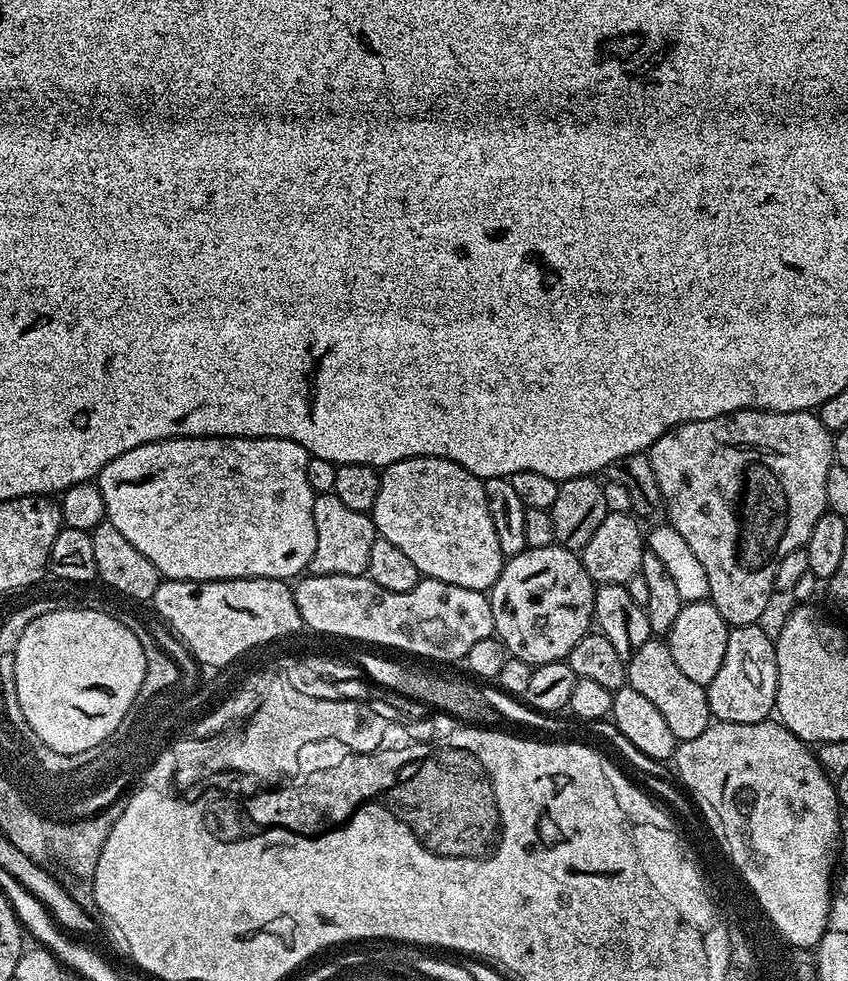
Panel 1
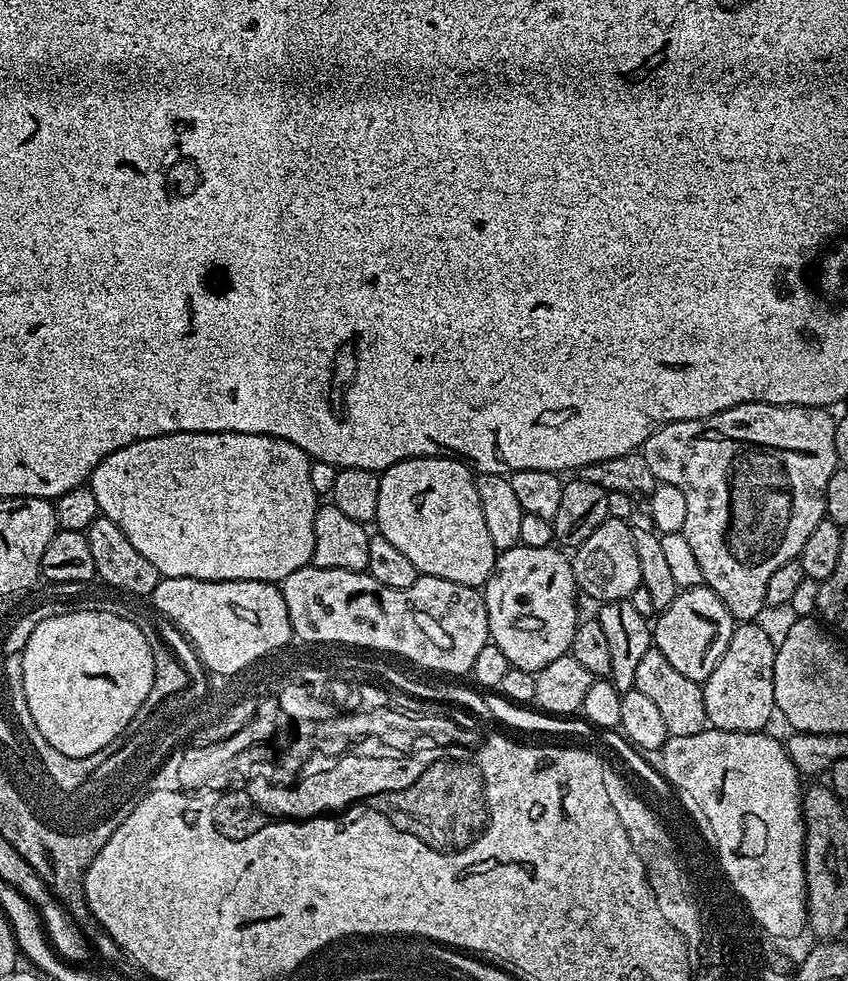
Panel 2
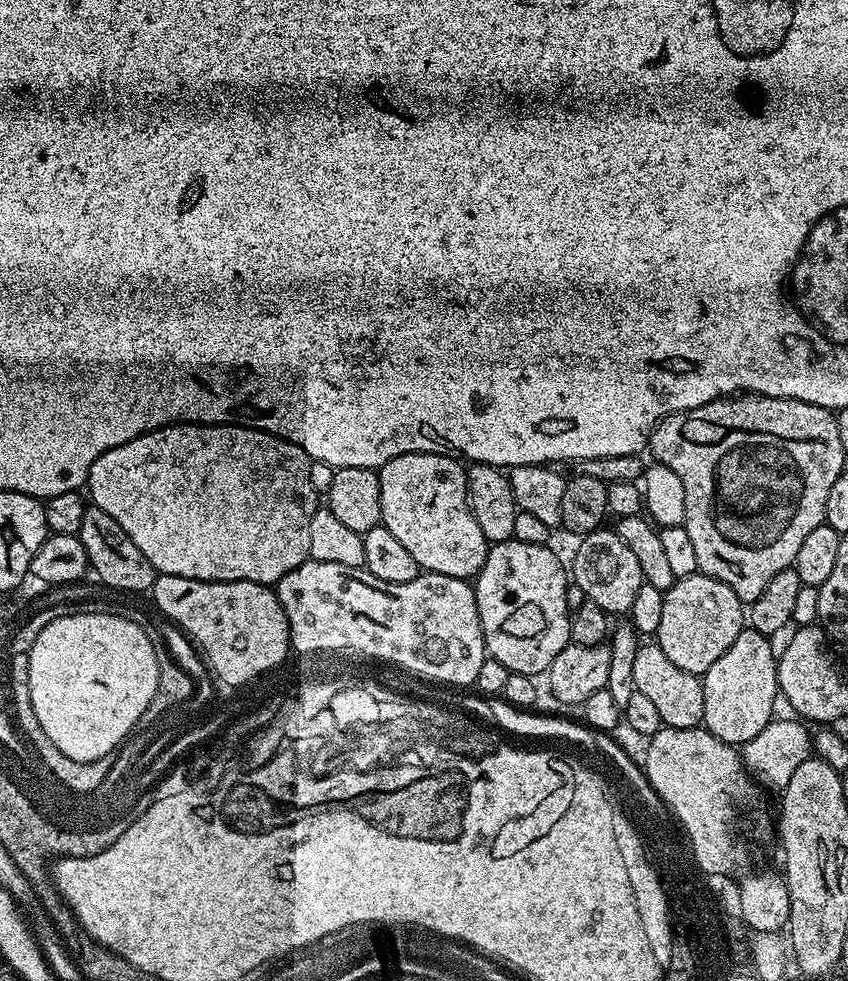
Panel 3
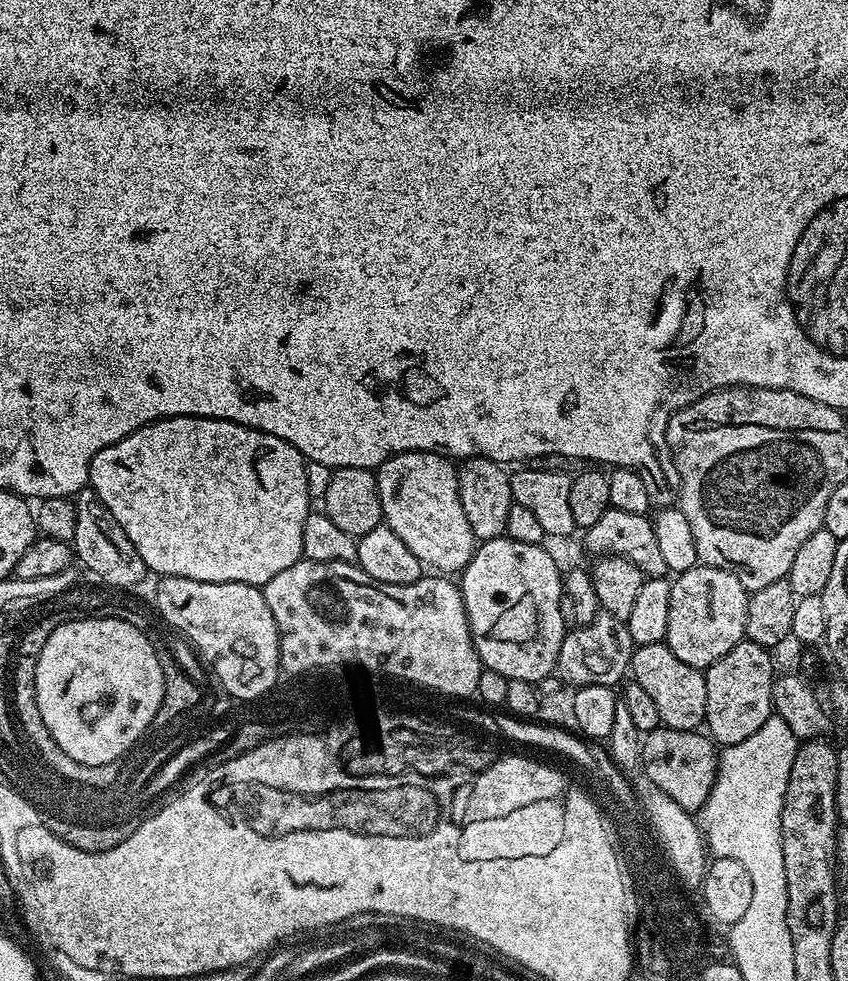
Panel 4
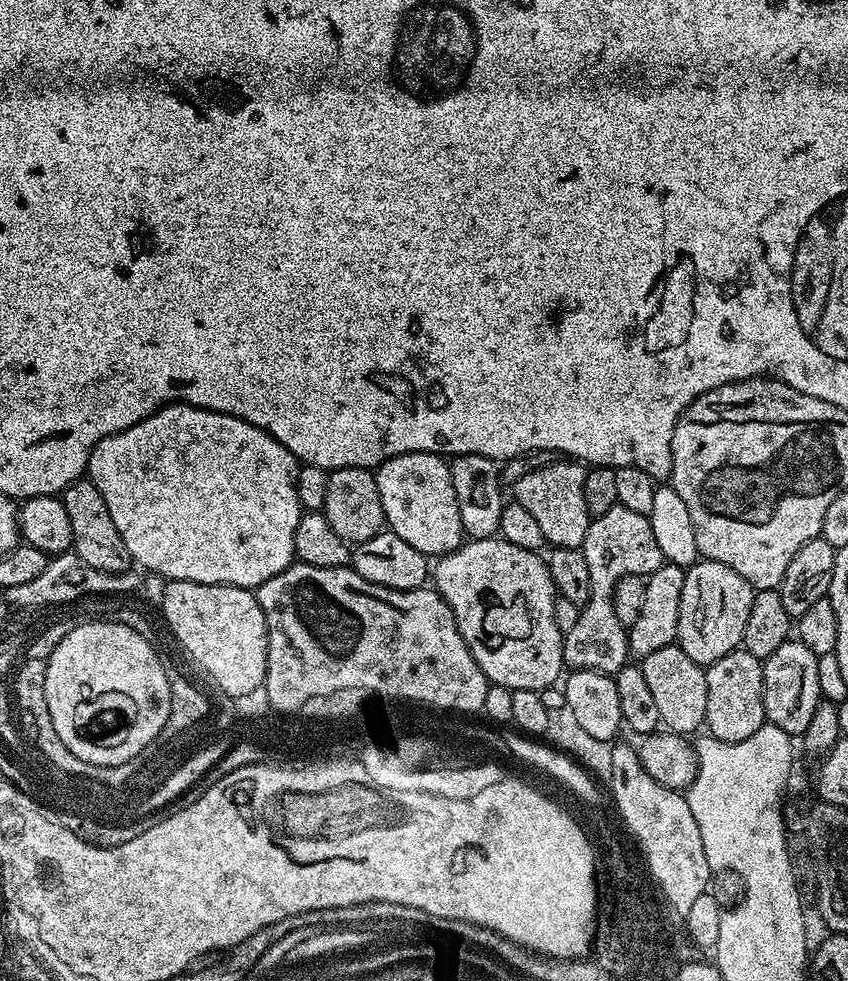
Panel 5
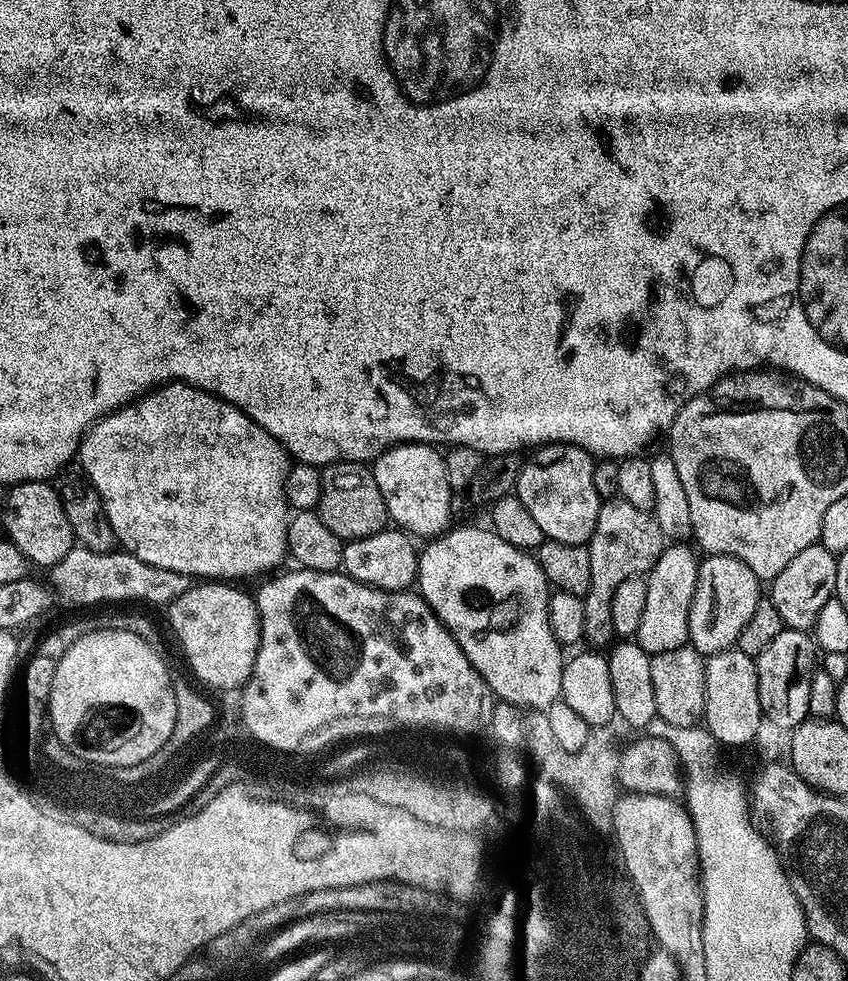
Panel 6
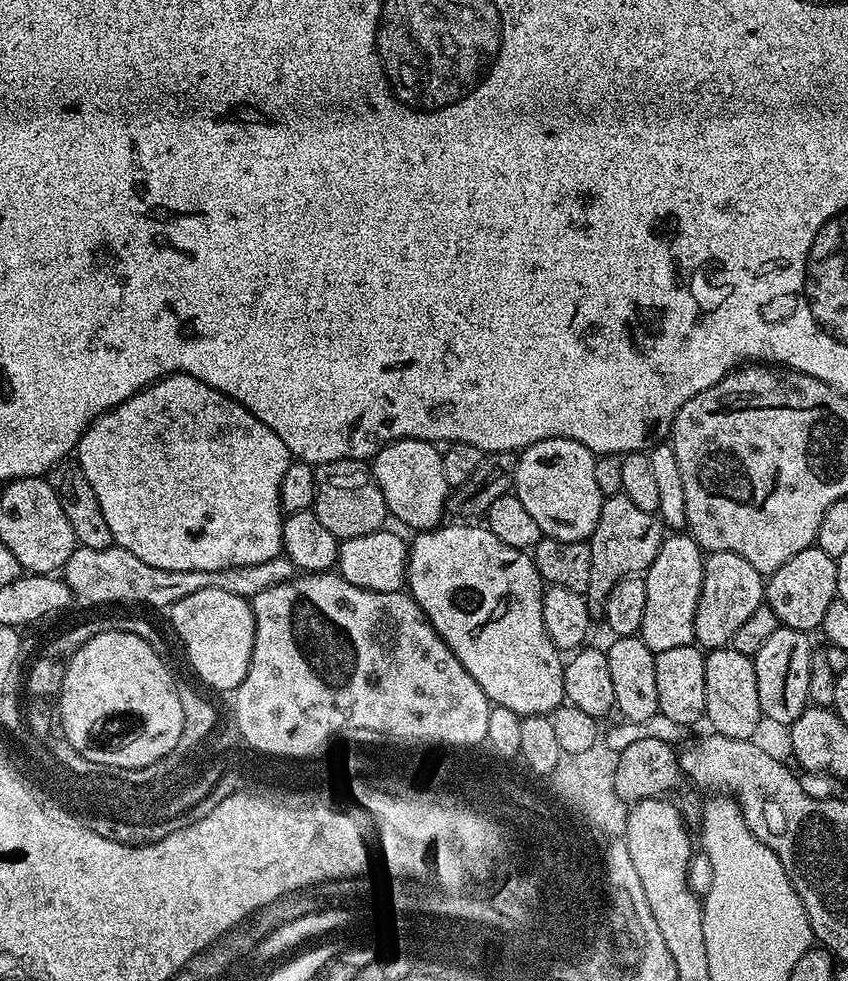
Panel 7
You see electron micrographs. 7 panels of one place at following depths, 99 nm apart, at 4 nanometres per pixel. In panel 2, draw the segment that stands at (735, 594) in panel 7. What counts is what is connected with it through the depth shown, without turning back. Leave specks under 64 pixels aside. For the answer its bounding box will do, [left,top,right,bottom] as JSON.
[653,586,734,684]

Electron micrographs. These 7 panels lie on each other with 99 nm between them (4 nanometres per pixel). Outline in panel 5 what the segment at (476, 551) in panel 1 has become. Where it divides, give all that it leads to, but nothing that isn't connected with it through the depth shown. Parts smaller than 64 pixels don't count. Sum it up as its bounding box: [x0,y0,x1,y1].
[374,452,466,558]

